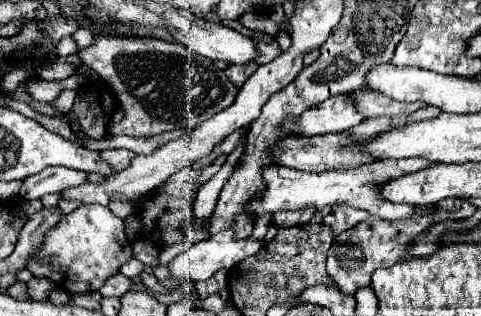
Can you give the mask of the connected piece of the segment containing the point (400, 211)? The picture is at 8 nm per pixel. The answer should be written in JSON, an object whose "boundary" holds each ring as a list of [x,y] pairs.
{"boundary":[[[400,158],[400,160],[378,160],[372,164],[366,164],[362,168],[350,168],[350,170],[334,170],[334,172],[322,172],[322,174],[310,174],[286,166],[270,166],[264,168],[264,180],[268,184],[266,192],[260,200],[254,200],[252,210],[262,216],[264,212],[278,212],[278,210],[300,210],[300,208],[316,208],[322,210],[324,206],[352,206],[370,212],[372,216],[384,218],[384,220],[400,220],[410,218],[416,210],[412,204],[394,204],[380,196],[380,186],[406,174],[414,174],[420,170],[426,170],[434,166],[436,162],[430,162],[426,158]]]}

